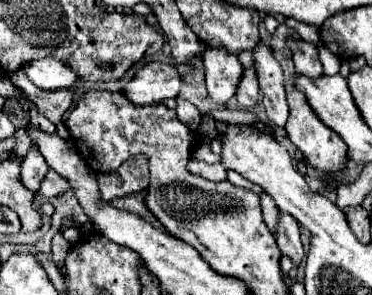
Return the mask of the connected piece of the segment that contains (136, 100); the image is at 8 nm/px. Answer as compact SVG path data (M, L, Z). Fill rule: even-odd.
M150 61L144 67L140 67L122 89L122 93L130 97L130 101L136 107L176 97L178 91L180 91L180 75L176 67L158 61Z

